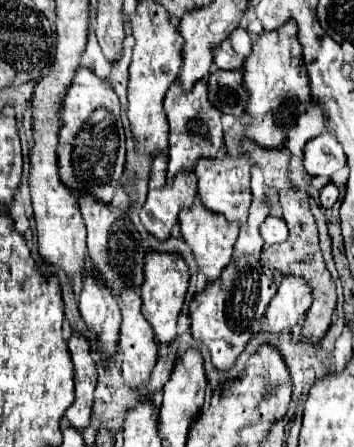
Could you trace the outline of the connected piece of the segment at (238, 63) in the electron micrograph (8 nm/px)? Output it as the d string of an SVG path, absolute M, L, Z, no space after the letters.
M225 40L219 48L215 48L215 64L221 70L243 70L243 58L235 54L229 40Z

